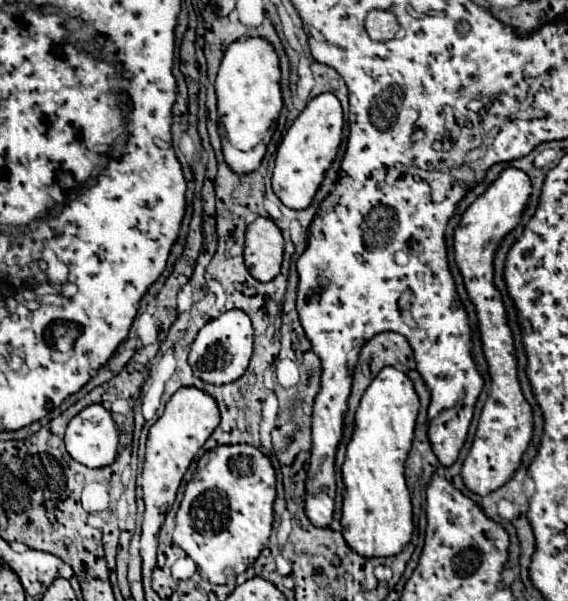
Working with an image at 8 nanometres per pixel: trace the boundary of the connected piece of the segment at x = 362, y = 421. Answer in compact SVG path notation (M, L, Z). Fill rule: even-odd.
M384 367L374 377L374 381L368 385L368 389L364 391L360 399L360 405L354 417L354 433L346 447L346 457L342 465L342 481L346 487L346 495L342 495L344 499L342 499L340 525L342 525L342 535L348 547L362 557L398 555L412 537L412 531L414 531L412 503L410 503L406 481L404 481L404 461L412 445L418 407L420 407L420 401L412 387L412 381L408 379L406 373L394 367Z

